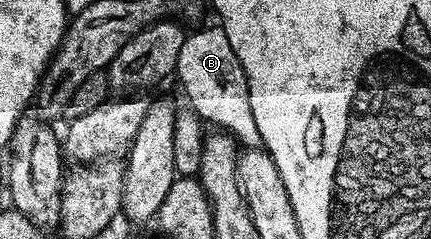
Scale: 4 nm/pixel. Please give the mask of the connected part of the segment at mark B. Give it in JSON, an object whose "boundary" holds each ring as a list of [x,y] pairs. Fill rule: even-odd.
{"boundary":[[[213,26],[194,33],[191,31],[178,54],[175,73],[189,100],[189,107],[203,121],[210,121],[216,124],[215,127],[234,135],[245,149],[263,147],[250,109],[248,79],[223,28]]]}

